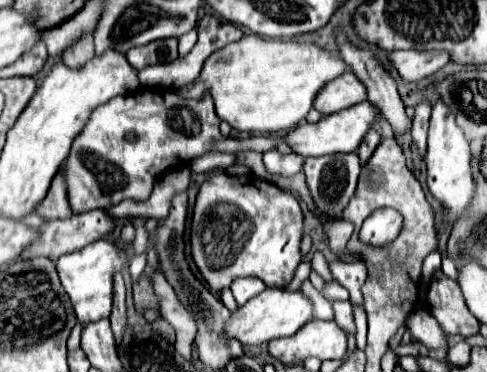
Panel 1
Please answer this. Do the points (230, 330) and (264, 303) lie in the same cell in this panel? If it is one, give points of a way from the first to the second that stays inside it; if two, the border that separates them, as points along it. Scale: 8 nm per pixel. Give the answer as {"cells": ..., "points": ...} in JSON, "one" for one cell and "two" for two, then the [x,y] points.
{"cells":"one","points":[[249,322]]}

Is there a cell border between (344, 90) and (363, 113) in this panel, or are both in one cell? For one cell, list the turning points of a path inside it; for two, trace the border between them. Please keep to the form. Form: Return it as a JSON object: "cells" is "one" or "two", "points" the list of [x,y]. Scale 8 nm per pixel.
{"cells":"two","points":[[324,115],[331,115],[366,101]]}

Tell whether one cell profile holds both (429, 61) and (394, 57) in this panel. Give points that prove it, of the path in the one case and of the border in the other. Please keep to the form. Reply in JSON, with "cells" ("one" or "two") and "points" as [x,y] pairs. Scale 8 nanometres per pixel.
{"cells":"one","points":[[412,58]]}

